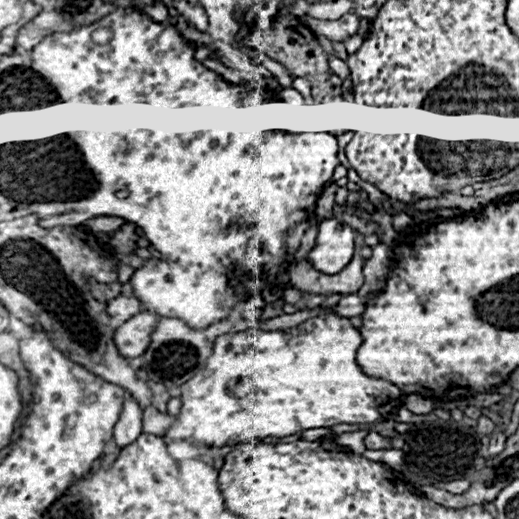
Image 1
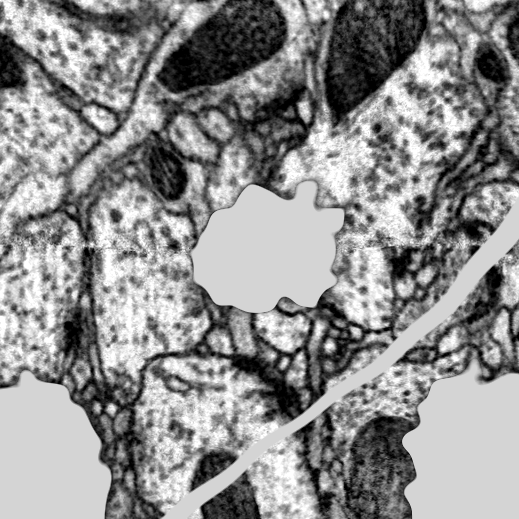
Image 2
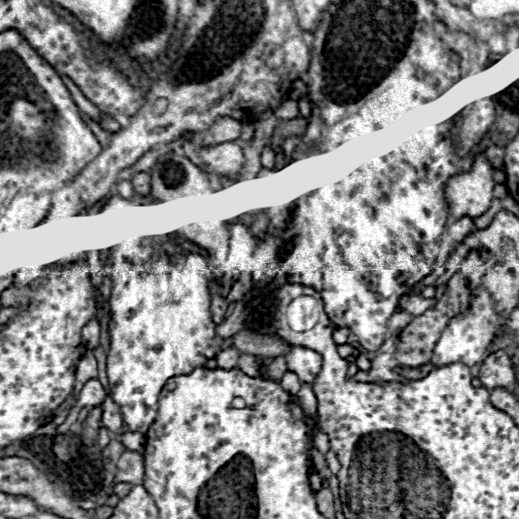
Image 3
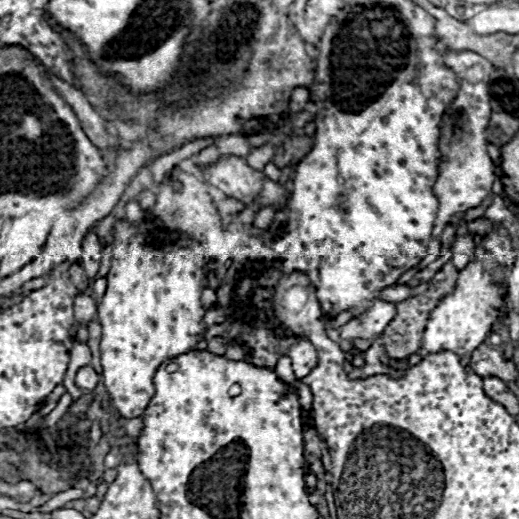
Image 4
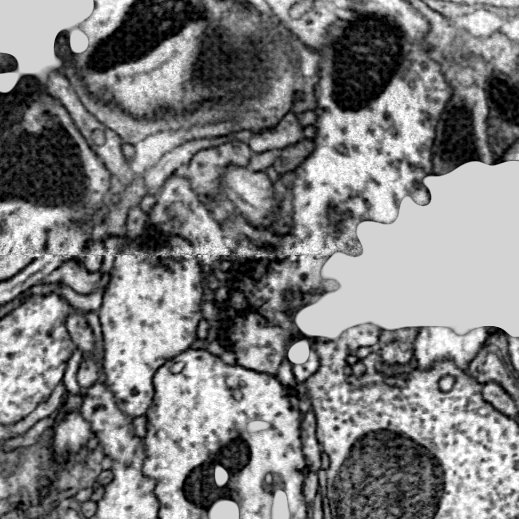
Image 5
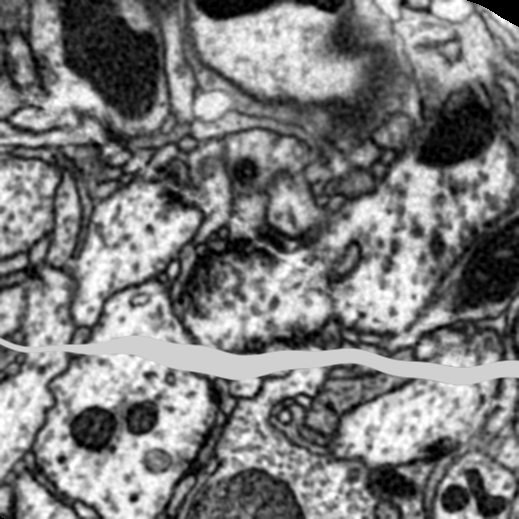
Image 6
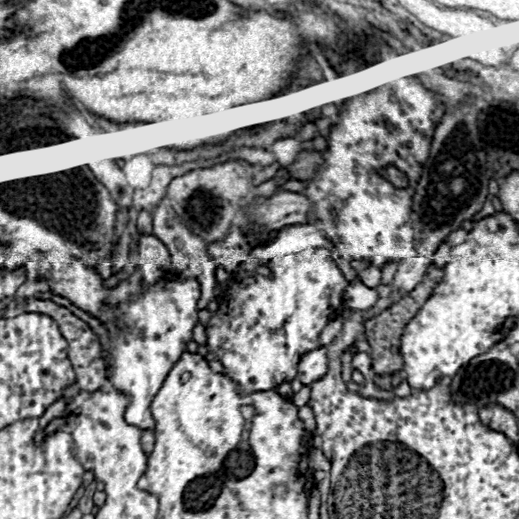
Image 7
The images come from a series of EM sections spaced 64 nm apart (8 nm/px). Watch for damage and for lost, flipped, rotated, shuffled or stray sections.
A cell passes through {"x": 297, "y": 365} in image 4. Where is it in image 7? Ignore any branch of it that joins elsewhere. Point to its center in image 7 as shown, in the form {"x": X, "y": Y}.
{"x": 315, "y": 365}

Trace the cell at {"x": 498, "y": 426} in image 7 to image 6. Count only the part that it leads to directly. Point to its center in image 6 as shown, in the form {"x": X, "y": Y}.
{"x": 388, "y": 515}

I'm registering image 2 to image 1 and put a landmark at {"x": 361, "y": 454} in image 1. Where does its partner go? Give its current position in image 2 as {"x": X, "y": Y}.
{"x": 67, "y": 361}

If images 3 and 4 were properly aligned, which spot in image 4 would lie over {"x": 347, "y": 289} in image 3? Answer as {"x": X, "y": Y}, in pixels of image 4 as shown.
{"x": 341, "y": 273}

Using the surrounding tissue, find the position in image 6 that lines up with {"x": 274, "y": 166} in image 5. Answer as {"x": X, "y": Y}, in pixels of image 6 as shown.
{"x": 326, "y": 180}

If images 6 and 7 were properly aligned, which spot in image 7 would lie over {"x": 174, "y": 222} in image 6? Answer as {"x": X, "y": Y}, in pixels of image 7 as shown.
{"x": 180, "y": 295}

